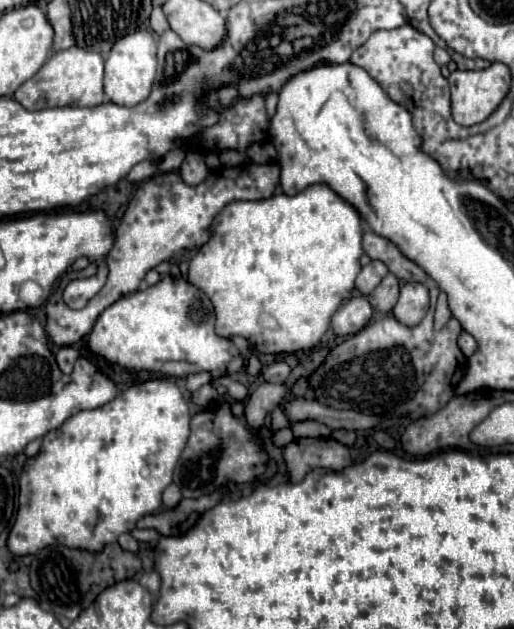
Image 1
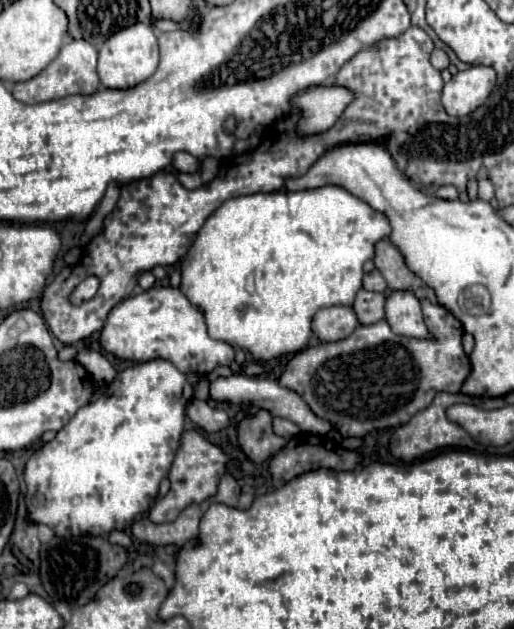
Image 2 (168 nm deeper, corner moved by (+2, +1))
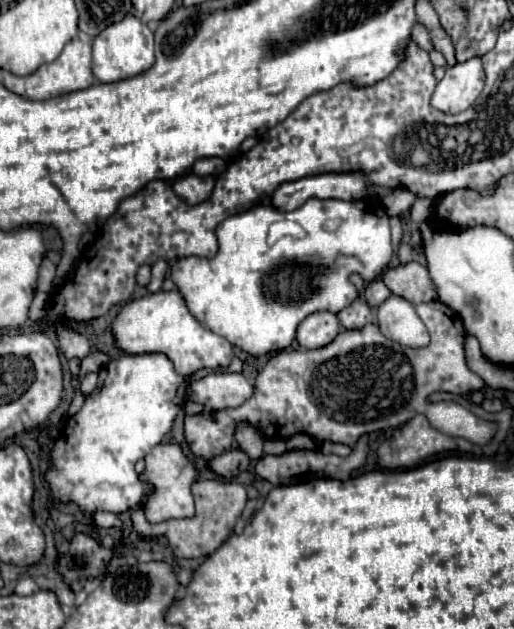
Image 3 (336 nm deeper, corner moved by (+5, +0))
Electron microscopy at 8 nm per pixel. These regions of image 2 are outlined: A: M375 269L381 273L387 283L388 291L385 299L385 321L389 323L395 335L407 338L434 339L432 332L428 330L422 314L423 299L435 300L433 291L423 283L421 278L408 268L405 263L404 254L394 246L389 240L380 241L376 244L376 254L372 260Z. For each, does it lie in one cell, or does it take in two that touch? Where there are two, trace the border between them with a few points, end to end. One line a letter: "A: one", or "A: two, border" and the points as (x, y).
A: two, border (388, 291), (407, 289), (421, 301)

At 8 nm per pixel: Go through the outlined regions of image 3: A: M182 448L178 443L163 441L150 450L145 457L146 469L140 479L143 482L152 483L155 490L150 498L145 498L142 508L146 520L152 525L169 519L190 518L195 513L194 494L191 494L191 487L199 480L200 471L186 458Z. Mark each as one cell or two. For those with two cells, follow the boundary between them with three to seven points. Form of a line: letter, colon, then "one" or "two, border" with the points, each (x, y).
A: one

